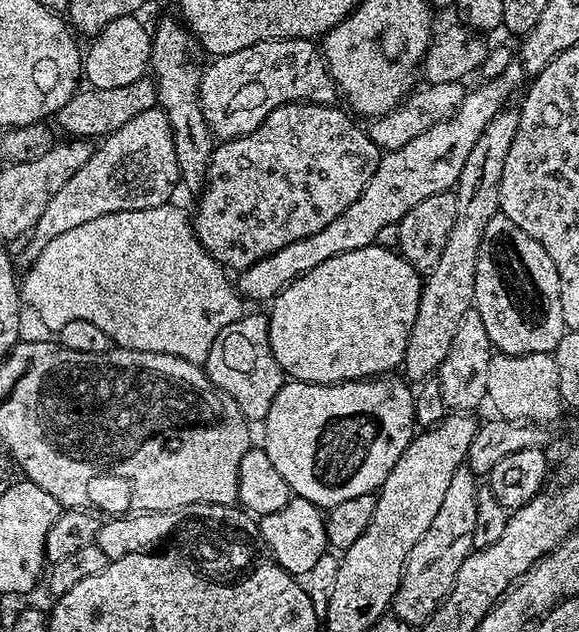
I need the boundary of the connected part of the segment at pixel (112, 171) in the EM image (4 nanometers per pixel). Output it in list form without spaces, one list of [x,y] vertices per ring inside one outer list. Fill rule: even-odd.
[[[159,107],[142,110],[142,114],[130,118],[130,122],[126,122],[126,126],[103,137],[95,145],[92,157],[81,168],[74,170],[74,174],[70,174],[70,179],[62,186],[62,190],[58,190],[58,194],[54,194],[50,198],[46,210],[42,210],[42,218],[38,218],[36,227],[27,237],[29,240],[28,245],[24,248],[25,261],[36,260],[38,254],[42,254],[42,250],[46,250],[48,243],[54,238],[58,238],[58,234],[62,234],[66,230],[74,230],[74,226],[82,226],[82,222],[90,222],[93,218],[102,218],[102,214],[114,214],[126,210],[150,210],[154,206],[169,203],[171,196],[168,195],[171,194],[172,187],[178,184],[179,174],[168,116],[161,112]]]

